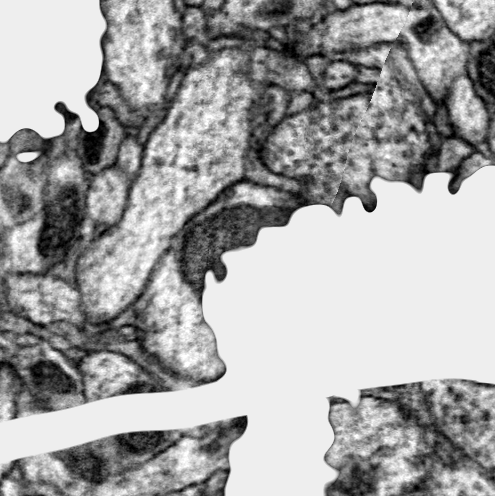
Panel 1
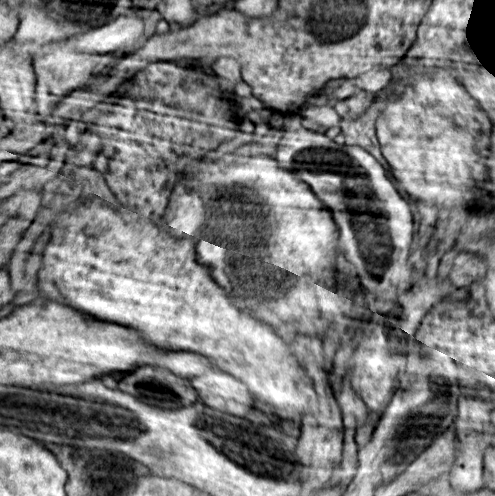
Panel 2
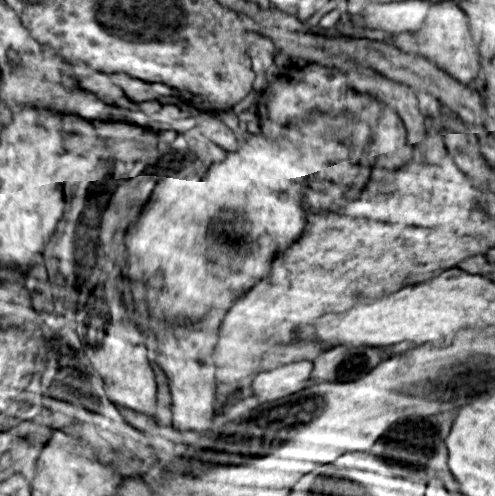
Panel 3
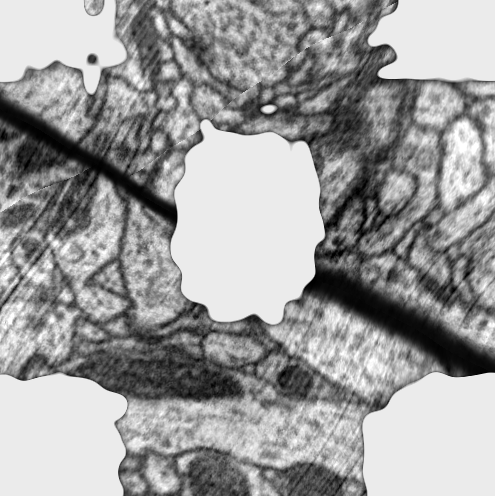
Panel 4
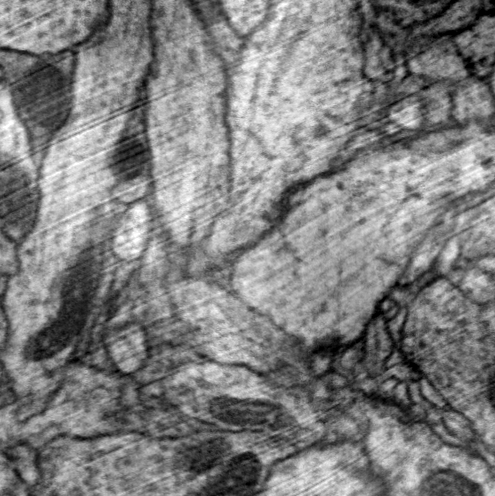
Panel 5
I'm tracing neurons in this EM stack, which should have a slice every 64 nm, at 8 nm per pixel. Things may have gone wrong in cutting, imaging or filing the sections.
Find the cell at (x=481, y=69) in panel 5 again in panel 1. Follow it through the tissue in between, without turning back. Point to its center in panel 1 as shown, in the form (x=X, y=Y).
(x=359, y=27)

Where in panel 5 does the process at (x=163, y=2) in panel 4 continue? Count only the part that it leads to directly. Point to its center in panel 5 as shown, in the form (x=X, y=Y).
(x=459, y=425)

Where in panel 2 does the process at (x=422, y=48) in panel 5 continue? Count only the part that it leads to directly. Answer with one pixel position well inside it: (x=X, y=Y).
(x=60, y=69)

